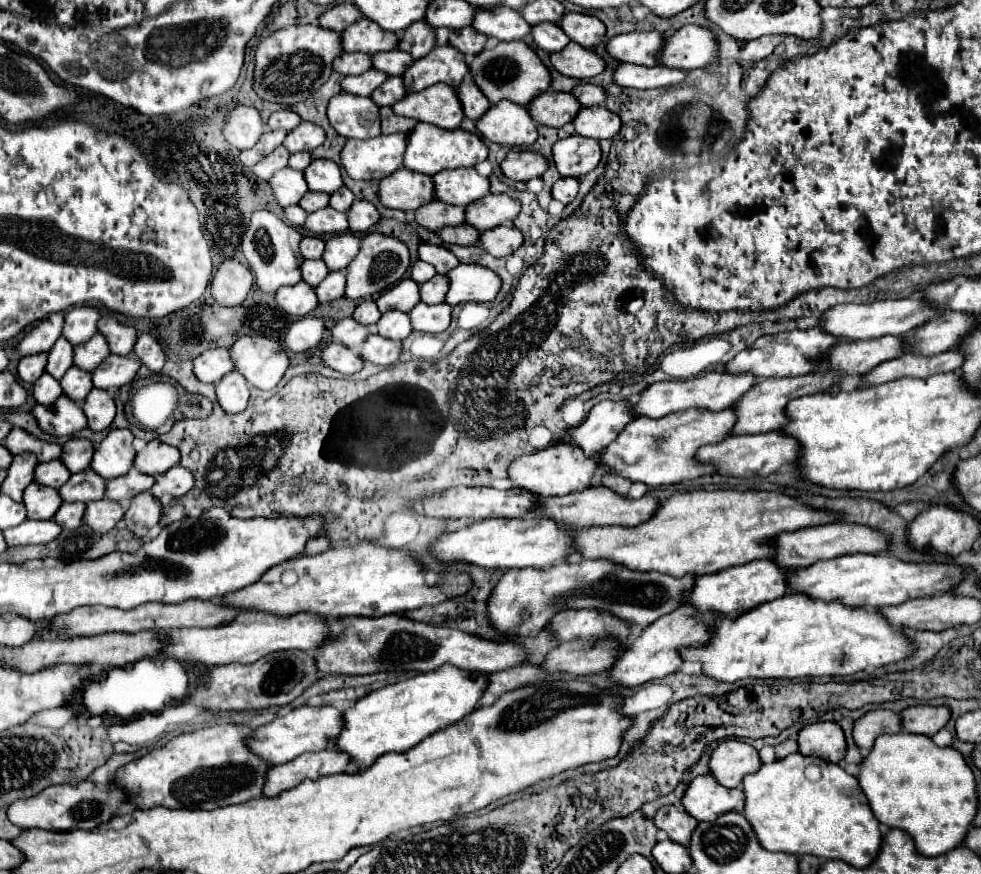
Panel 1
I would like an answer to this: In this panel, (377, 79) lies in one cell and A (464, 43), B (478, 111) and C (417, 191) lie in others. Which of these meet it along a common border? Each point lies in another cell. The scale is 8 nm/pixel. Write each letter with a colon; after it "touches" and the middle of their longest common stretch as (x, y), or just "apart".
A: apart
B: apart
C: apart

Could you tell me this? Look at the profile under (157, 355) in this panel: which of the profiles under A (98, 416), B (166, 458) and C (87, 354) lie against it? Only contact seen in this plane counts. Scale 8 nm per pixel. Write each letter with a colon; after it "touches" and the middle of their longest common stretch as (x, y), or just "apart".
A: apart
B: apart
C: apart

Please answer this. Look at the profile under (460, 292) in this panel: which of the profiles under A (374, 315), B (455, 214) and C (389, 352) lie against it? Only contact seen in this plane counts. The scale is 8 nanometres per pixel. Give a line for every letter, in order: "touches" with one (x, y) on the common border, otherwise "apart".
A: apart
B: apart
C: apart

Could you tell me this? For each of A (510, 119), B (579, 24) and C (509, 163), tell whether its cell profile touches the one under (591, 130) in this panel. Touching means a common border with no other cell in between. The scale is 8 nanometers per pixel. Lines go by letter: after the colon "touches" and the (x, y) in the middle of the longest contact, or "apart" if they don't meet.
A: apart
B: apart
C: apart

